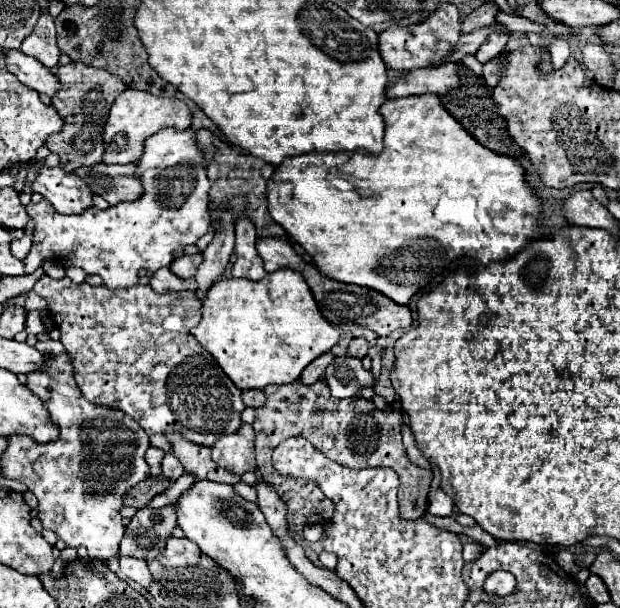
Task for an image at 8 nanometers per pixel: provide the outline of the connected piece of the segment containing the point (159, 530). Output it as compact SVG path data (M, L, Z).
M171 505L163 509L143 507L135 513L125 535L121 539L119 555L137 557L137 559L155 559L163 553L165 541L171 537L171 531L177 527L177 515Z

